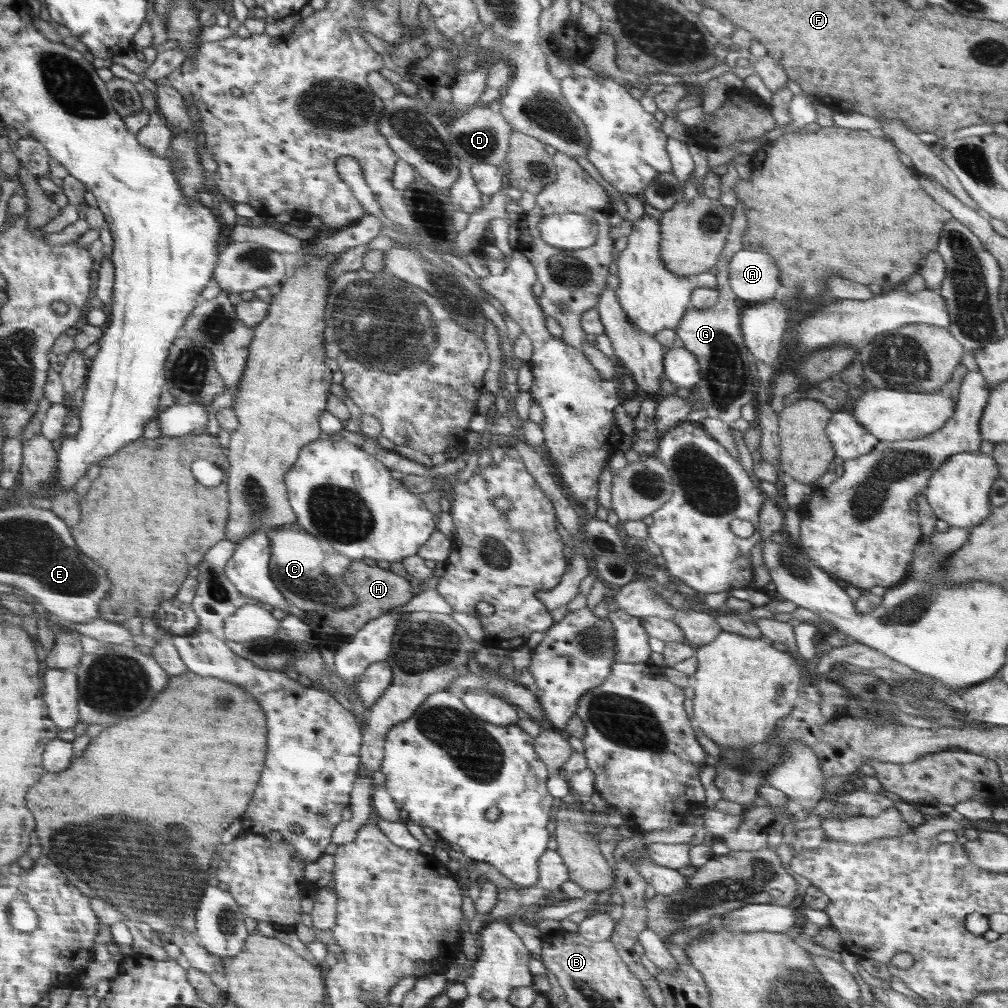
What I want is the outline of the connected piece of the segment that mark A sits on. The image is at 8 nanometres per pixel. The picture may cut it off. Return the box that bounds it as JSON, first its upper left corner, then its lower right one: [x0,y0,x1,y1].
[729,250,780,305]

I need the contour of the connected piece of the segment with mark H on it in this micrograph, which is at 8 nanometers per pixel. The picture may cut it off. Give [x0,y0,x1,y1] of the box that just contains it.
[303,560,416,635]

